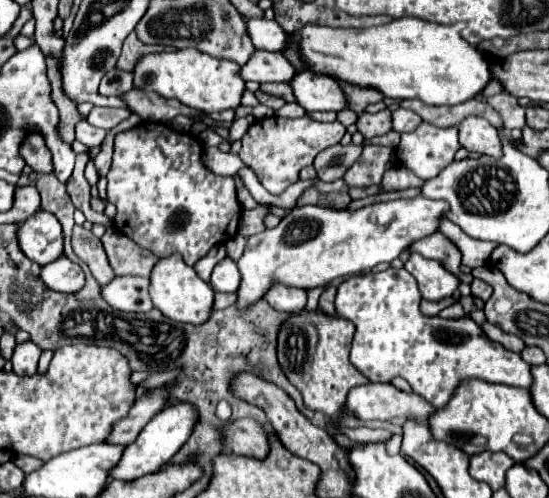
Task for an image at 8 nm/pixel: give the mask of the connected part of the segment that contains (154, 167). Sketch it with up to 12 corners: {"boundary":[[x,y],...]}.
{"boundary":[[167,124],[117,134],[113,226],[195,266],[237,234],[231,176]]}

